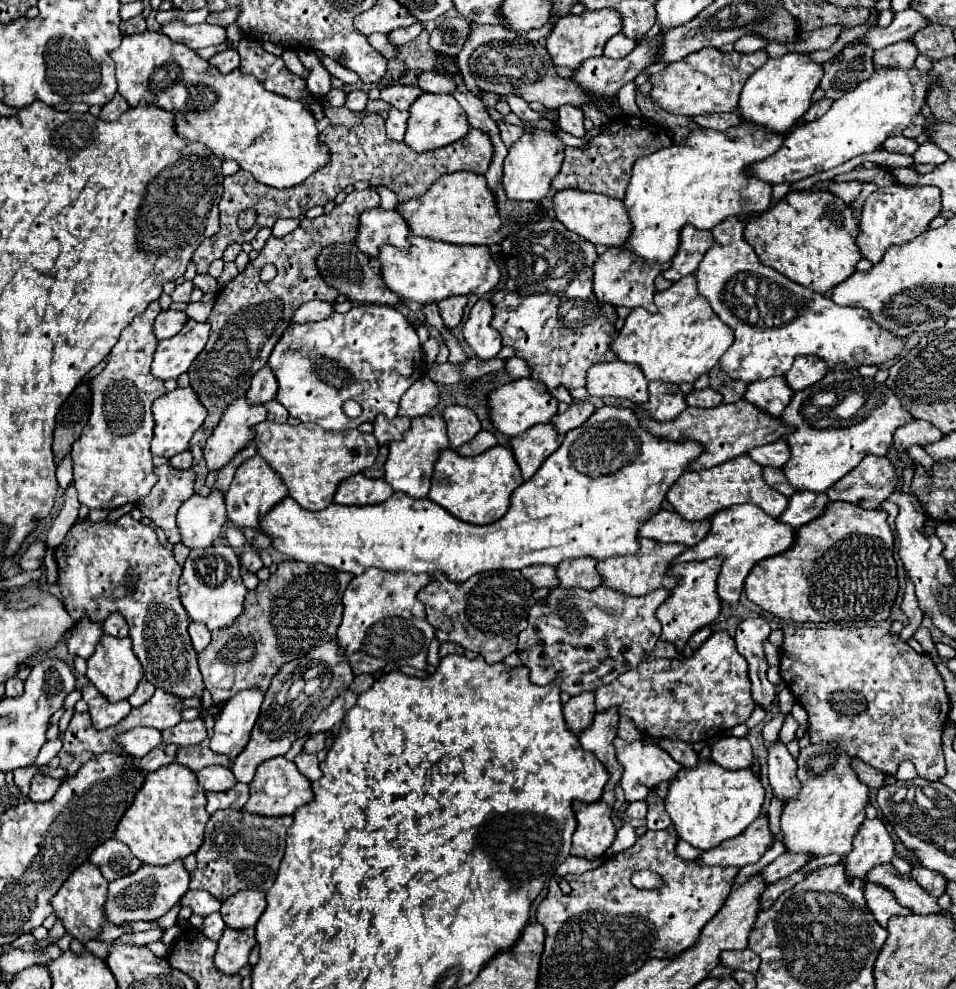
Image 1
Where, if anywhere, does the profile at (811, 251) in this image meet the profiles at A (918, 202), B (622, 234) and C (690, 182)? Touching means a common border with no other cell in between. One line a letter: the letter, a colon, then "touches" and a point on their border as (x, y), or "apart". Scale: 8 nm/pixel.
A: touches (855, 239)
B: apart
C: touches (760, 212)

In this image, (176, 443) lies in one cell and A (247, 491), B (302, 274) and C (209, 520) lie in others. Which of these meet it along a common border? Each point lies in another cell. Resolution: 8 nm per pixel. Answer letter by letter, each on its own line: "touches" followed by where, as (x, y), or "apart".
A: apart
B: touches (204, 409)
C: apart

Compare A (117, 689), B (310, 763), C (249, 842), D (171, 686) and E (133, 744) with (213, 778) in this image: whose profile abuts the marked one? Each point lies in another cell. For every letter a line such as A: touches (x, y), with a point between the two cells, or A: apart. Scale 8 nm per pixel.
A: apart
B: apart
C: apart
D: apart
E: apart

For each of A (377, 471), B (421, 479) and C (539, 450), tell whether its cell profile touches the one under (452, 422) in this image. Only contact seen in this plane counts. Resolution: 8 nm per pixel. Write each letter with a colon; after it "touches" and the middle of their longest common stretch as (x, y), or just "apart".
A: apart
B: touches (446, 430)
C: apart

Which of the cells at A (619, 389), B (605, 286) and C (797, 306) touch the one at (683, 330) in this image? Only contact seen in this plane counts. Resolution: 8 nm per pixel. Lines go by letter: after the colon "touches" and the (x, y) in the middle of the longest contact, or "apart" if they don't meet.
A: touches (637, 366)
B: touches (646, 308)
C: touches (716, 315)

